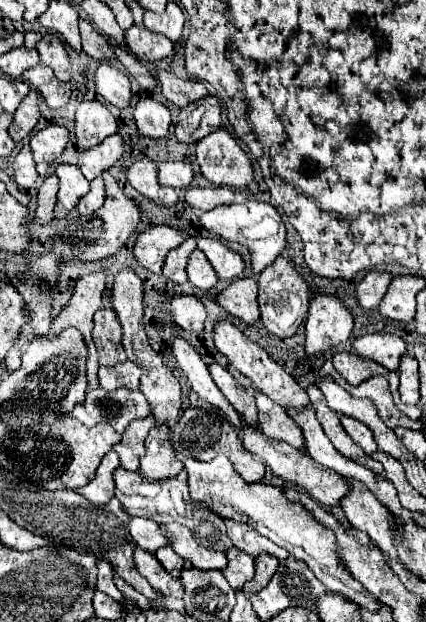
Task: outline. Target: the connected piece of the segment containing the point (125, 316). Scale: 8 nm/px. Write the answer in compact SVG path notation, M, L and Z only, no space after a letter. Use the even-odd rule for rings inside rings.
M123 269L113 283L113 309L121 321L123 327L123 347L127 353L127 359L133 361L135 365L139 365L141 369L141 393L145 395L145 399L149 401L151 407L151 415L161 423L167 425L167 429L171 431L175 421L179 419L179 411L181 411L181 387L179 381L175 379L175 375L163 365L161 355L155 353L147 341L145 329L143 329L143 281L137 277L137 273L133 269Z

